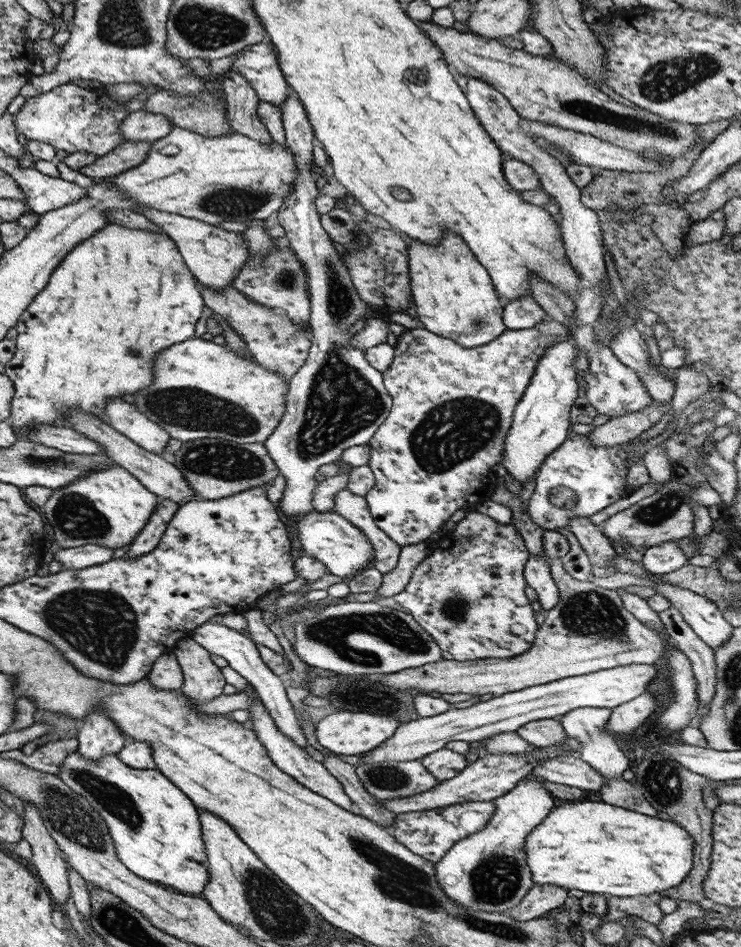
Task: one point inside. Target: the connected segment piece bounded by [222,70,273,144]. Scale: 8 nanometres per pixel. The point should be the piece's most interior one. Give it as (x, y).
(242, 100)

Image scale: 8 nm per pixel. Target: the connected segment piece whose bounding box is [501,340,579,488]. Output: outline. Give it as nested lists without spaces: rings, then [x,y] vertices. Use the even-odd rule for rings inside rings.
[[[562,340],[562,342],[556,342],[556,344],[550,344],[550,348],[546,348],[546,354],[538,360],[530,384],[526,387],[525,393],[514,409],[512,425],[510,425],[508,435],[504,439],[501,464],[504,465],[512,478],[522,485],[522,488],[525,484],[534,481],[535,472],[542,467],[546,457],[554,453],[562,442],[572,434],[570,432],[570,409],[578,398],[579,388],[576,380],[577,370],[576,366],[574,366],[576,353],[578,353],[578,347],[573,341]]]

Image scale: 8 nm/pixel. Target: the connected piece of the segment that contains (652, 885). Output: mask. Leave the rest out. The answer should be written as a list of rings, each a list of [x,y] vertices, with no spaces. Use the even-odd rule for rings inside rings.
[[[576,801],[557,804],[524,841],[526,864],[534,884],[554,884],[566,890],[606,896],[640,896],[678,886],[694,863],[694,838],[680,824],[646,816],[602,801]]]

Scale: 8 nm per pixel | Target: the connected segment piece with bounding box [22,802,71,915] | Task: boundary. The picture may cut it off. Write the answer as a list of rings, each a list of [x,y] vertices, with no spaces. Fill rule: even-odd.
[[[24,803],[23,822],[22,838],[30,843],[32,850],[30,866],[46,886],[54,904],[58,904],[66,915],[64,904],[71,895],[68,884],[68,864],[56,840],[46,830],[40,810],[36,810],[34,804]]]

